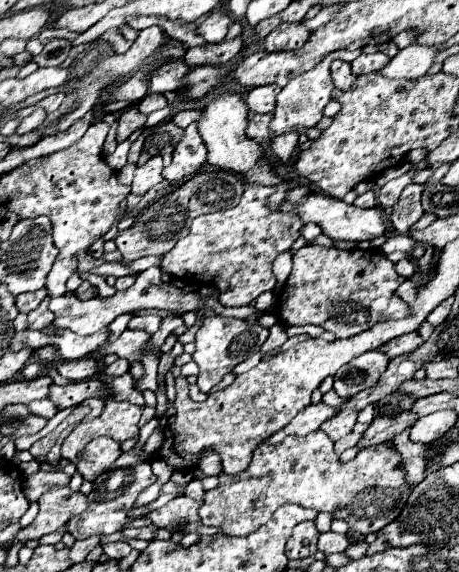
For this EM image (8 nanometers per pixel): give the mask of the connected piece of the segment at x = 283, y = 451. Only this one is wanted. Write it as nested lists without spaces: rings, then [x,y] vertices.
[[[321,429],[305,437],[287,437],[279,445],[257,445],[251,465],[237,477],[219,475],[219,487],[205,493],[199,517],[203,525],[217,527],[231,537],[245,537],[265,525],[273,511],[283,503],[297,503],[305,509],[327,511],[333,519],[343,519],[363,535],[377,533],[391,523],[411,493],[405,485],[401,453],[391,445],[361,449],[351,463],[341,463],[333,451],[333,441]]]

